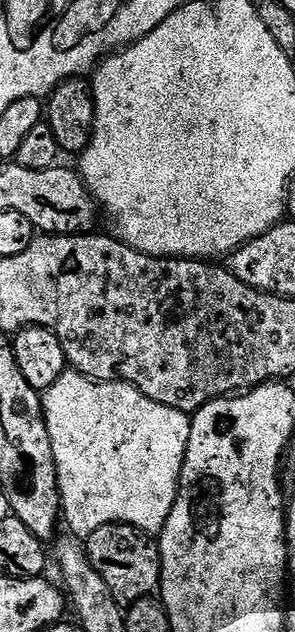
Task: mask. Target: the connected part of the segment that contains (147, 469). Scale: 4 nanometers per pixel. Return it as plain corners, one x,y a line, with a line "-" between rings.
66,371
50,388
43,390
44,418
46,419
46,431
50,435
50,447
54,451
54,463
56,464
56,478
60,488
60,508
62,510
63,524
68,524
68,529
74,536
86,539
94,531
98,531
104,525
132,525
149,535
159,535
164,531
164,525
168,521
170,511
176,502
176,494
180,491
180,476
184,470
184,460
188,454
190,443
190,431
192,430
191,416
174,407
166,407
154,399
150,399
135,385
126,381
93,381
91,377
85,377
82,373

